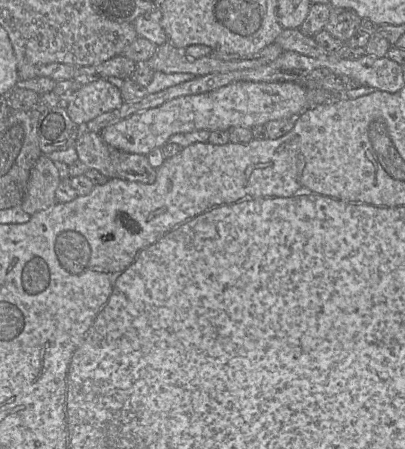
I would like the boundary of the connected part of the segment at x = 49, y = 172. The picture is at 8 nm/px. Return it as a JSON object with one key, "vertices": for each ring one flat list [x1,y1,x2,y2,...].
{"vertices":[[41,155,32,167,22,209,32,215,56,203,55,192,61,181,54,162]]}

